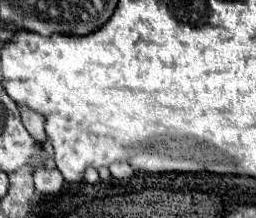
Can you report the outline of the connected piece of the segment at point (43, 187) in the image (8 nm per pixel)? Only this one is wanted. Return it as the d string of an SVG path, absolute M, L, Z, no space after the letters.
M39 168L35 174L35 190L43 196L49 196L49 194L57 194L63 186L63 176L59 174L57 168L53 170L43 170Z

